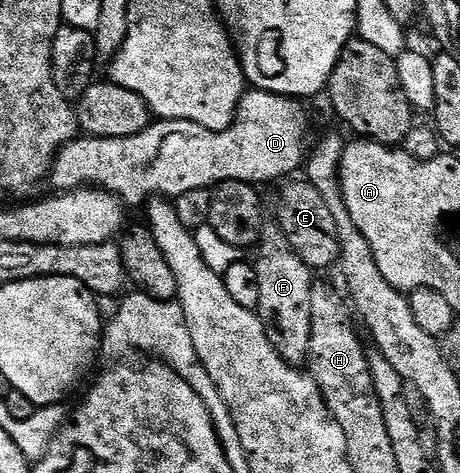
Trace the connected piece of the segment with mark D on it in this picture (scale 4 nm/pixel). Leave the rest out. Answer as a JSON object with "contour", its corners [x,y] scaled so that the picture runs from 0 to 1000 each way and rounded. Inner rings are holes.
{"contour":[[[541,190],[520,216],[507,262],[493,275],[461,279],[424,258],[343,252],[302,283],[283,290],[170,292],[152,304],[139,304],[115,336],[111,383],[115,381],[124,395],[117,400],[126,408],[154,406],[161,397],[187,393],[226,397],[272,436],[307,429],[313,433],[335,419],[378,419],[411,402],[454,402],[496,381],[517,381],[552,393],[585,389],[591,381],[617,383],[635,374],[635,364],[643,355],[648,362],[667,336],[663,277],[672,271],[672,245],[654,220],[661,218],[635,203],[600,203],[596,195]]]}

